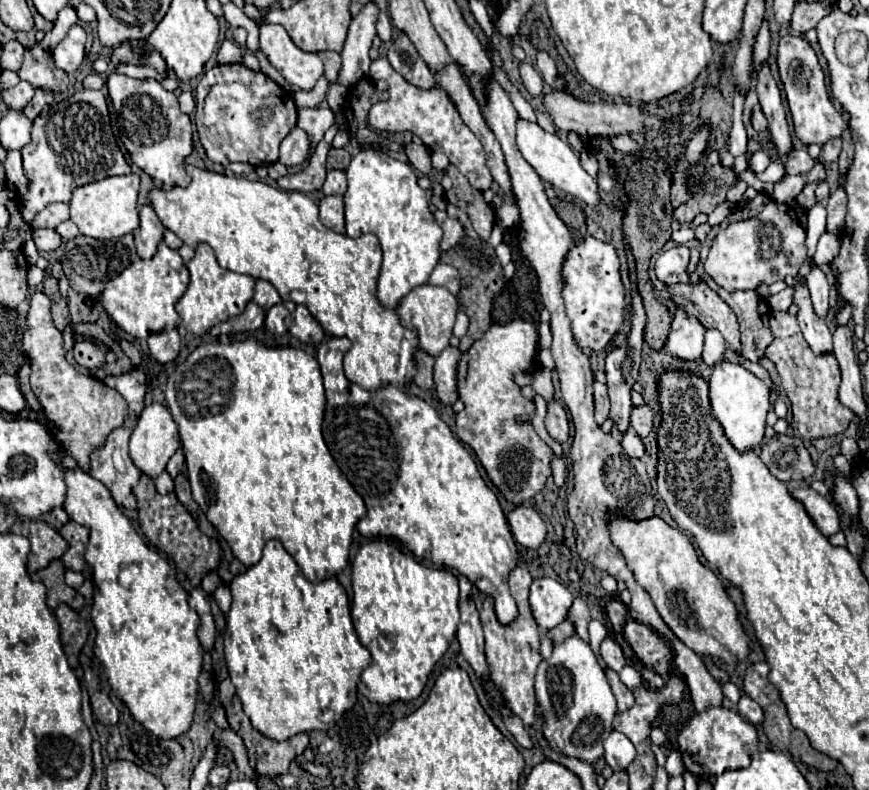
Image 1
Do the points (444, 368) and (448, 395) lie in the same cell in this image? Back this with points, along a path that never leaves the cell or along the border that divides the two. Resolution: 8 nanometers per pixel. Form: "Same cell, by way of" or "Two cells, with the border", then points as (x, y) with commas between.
Same cell, by way of (448, 388)

